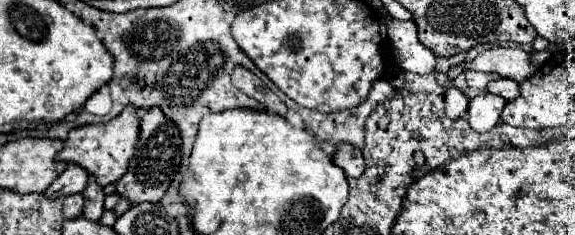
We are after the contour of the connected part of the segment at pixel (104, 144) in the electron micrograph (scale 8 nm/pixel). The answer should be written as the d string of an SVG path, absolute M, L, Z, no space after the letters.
M129 104L119 116L105 124L87 124L83 128L73 128L57 158L83 166L89 174L97 178L101 186L117 182L127 172L131 154L135 154L135 144L139 142L139 120L143 112L145 112L143 108L135 108Z

